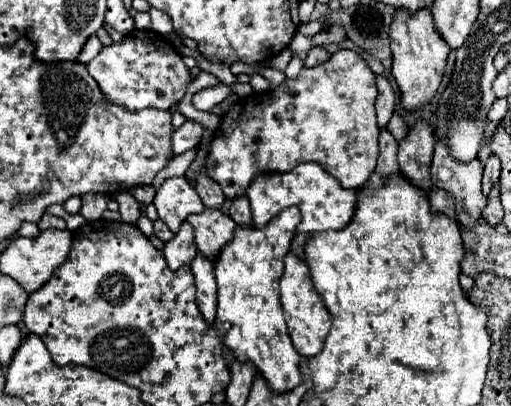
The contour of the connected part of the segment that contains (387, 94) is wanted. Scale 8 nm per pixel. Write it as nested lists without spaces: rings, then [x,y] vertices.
[[[375,74],[375,80],[377,80],[377,88],[379,88],[375,110],[377,110],[379,128],[383,128],[383,126],[387,126],[387,122],[389,122],[393,110],[395,110],[395,92],[393,92],[391,82],[385,76]]]

